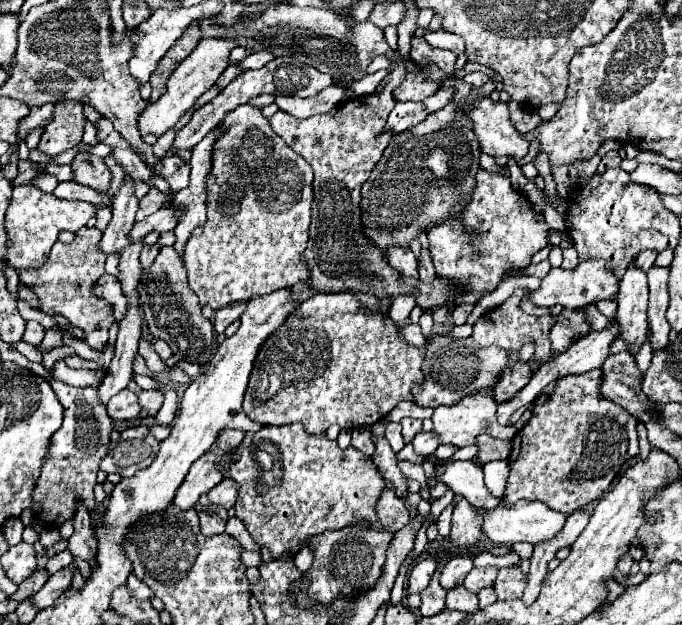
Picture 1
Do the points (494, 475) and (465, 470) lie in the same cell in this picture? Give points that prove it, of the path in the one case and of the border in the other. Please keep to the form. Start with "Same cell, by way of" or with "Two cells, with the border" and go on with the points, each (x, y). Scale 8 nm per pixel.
Two cells, with the border (482, 466), (484, 473), (484, 482), (486, 483), (487, 489), (489, 489), (489, 491), (491, 491), (491, 493), (494, 496), (501, 497)

